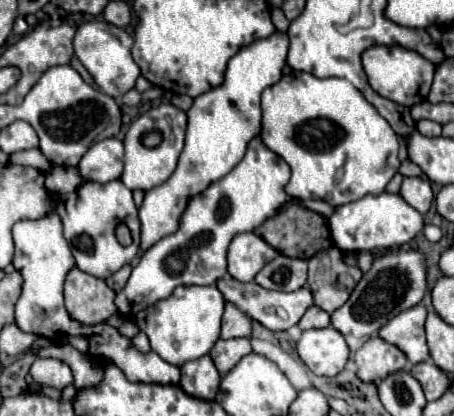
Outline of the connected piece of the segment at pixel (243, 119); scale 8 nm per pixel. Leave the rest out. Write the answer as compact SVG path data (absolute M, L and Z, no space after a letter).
M274 32L268 38L254 40L244 46L230 62L224 76L224 82L218 88L194 98L192 108L188 110L188 130L186 144L178 158L176 172L160 186L144 194L140 206L140 238L142 250L148 250L162 236L174 234L180 226L180 218L188 208L188 202L204 192L214 180L220 180L242 160L246 154L248 142L260 134L260 94L270 84L276 84L282 78L282 68L286 66L288 36L286 32Z

